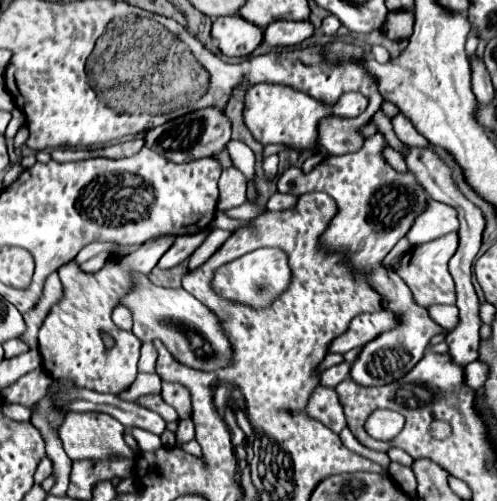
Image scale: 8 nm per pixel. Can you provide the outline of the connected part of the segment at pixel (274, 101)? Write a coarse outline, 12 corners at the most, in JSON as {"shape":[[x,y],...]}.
{"shape":[[253,84],[243,120],[257,142],[317,148],[317,124],[359,116],[367,98],[335,106],[283,84]]}

